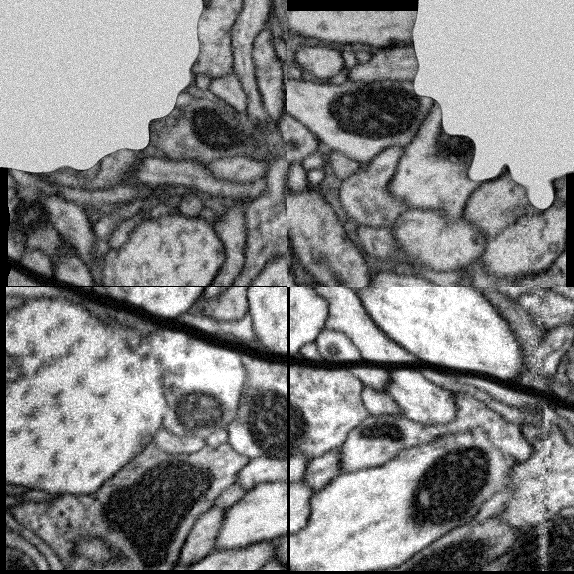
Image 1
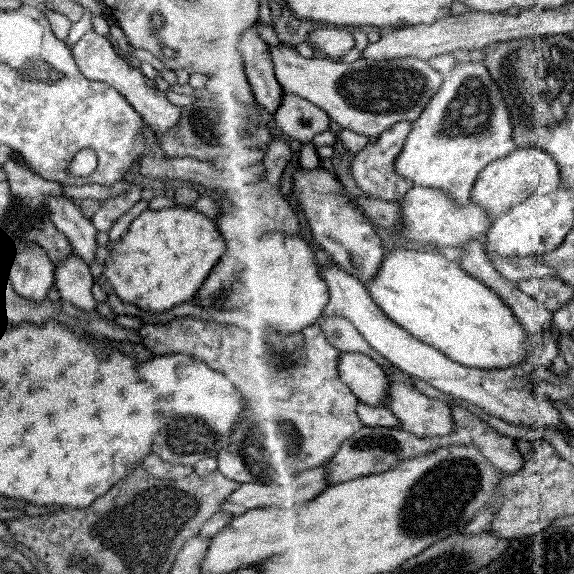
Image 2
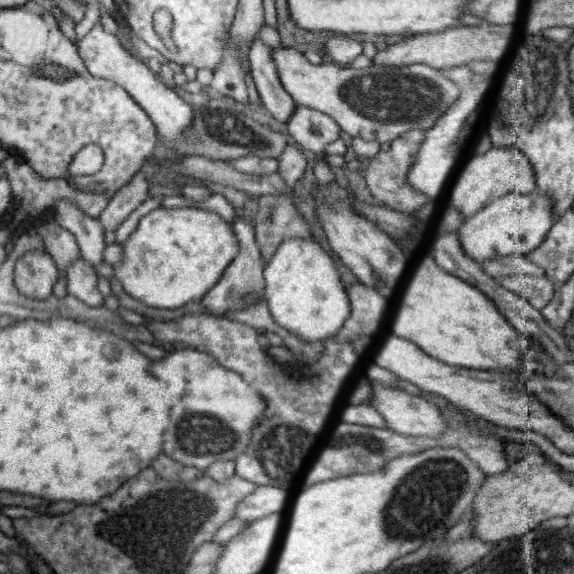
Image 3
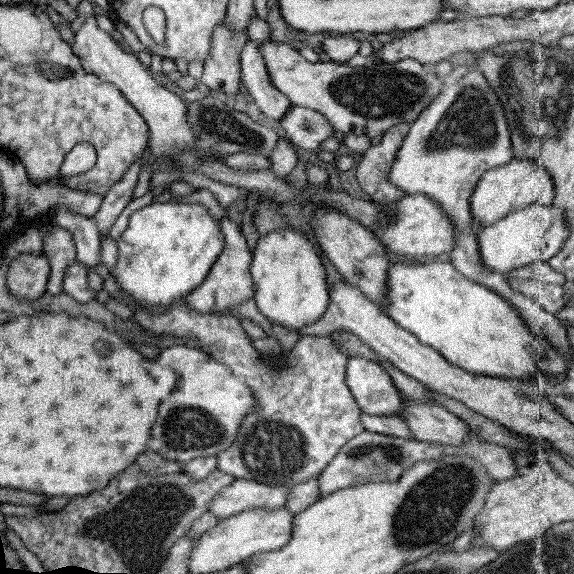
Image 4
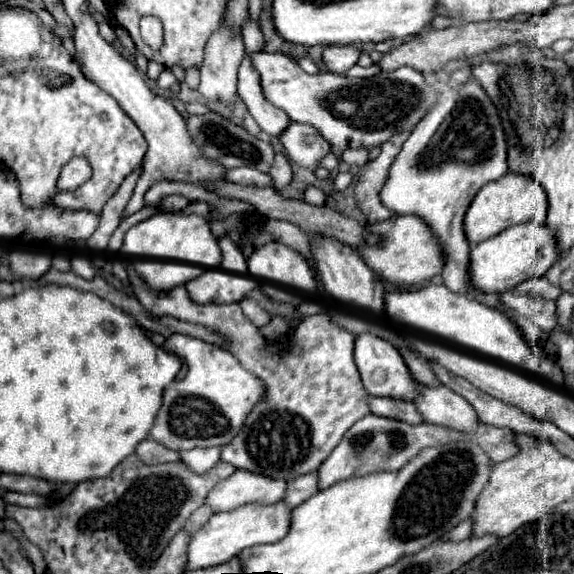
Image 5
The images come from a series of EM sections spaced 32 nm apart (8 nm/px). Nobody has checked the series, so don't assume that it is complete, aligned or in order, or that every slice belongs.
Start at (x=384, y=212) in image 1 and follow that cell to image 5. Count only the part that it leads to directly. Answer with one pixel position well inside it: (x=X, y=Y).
(x=375, y=174)

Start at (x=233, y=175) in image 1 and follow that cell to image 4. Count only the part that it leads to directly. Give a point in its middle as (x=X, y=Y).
(x=247, y=162)

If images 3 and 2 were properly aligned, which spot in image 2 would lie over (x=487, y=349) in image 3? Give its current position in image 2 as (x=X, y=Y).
(x=501, y=350)

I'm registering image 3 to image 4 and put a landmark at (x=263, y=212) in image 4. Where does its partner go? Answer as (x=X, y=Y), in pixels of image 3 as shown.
(x=277, y=217)

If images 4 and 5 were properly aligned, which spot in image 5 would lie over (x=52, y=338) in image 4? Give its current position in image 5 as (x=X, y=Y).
(x=59, y=313)

